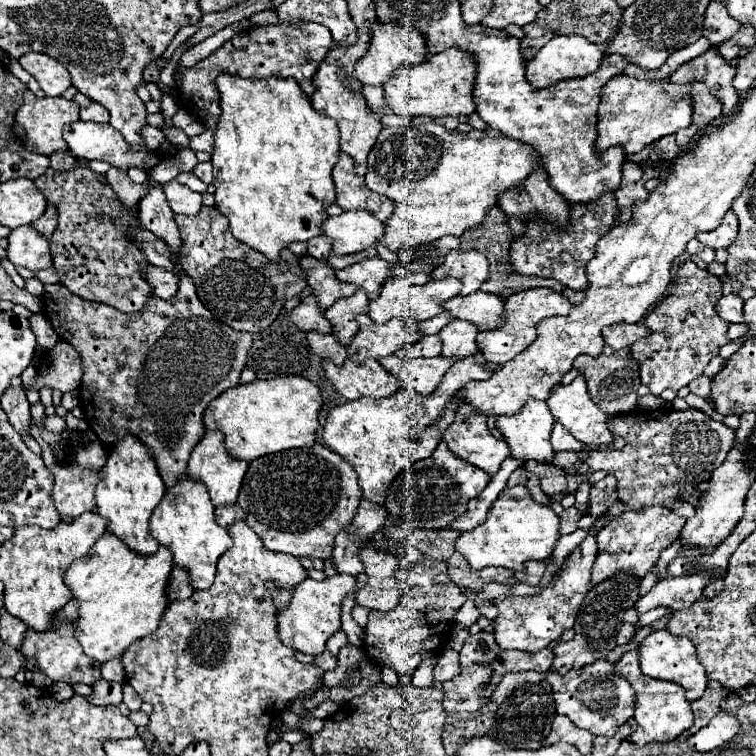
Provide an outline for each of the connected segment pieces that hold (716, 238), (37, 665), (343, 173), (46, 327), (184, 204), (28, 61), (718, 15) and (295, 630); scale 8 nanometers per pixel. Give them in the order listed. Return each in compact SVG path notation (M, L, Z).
M729 211L721 225L711 231L711 233L701 233L699 235L699 241L711 249L725 249L733 243L733 239L737 237L737 229L739 229L739 221L737 221L737 215L733 211Z
M71 599L57 615L53 621L53 631L47 633L35 633L33 629L27 629L25 641L19 647L23 655L27 655L27 669L33 671L43 671L49 679L53 681L65 681L69 685L75 683L85 683L85 685L95 685L101 679L101 663L93 661L81 651L81 645L75 637L75 627L79 619L79 601Z
M343 151L339 153L339 161L333 167L333 181L337 189L337 205L345 211L367 209L375 213L381 221L385 221L393 213L393 201L371 191L363 183L363 177L355 173L353 159Z
M41 313L31 315L31 317L29 317L29 323L31 323L33 333L37 335L37 343L39 343L41 349L49 351L49 349L53 349L53 347L57 345L59 337L55 335L55 331L51 329L51 325L47 323L47 319L45 319Z
M177 181L165 183L165 197L169 207L173 209L173 213L181 213L181 215L197 215L201 209L201 195L191 191L187 185L179 185Z
M27 53L19 57L19 63L27 73L31 73L39 81L41 89L49 97L59 97L71 87L67 67L57 59L47 57L45 53Z
M715 1L709 3L705 11L705 27L703 27L703 37L711 41L711 45L721 45L723 41L731 39L737 29L741 29L741 23L729 17L727 9Z
M343 573L325 577L323 581L305 579L299 585L295 585L293 587L295 593L289 607L277 615L281 641L285 645L291 645L295 651L321 655L325 651L329 637L333 637L341 629L341 603L351 591L355 591L355 587L357 587L357 577Z

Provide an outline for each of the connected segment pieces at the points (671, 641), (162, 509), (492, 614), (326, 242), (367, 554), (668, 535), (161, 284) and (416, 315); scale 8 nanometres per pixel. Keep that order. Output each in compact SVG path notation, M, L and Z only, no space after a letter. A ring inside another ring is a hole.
M667 629L653 631L649 637L645 637L645 641L639 645L639 661L641 661L641 671L647 677L673 681L673 683L681 685L685 689L687 701L699 699L707 687L707 675L705 675L703 665L697 661L695 645L685 637L677 637L677 635L669 633Z
M183 473L173 487L167 487L161 503L151 517L151 535L167 545L173 553L173 561L191 573L195 589L209 589L215 581L217 559L231 549L233 539L229 531L215 521L215 507L203 481L195 481L189 473Z
M489 583L485 585L477 597L475 597L475 607L479 609L479 613L483 617L487 617L489 621L495 621L497 619L497 609L495 609L495 597L497 595L505 595L509 593L509 587L507 585L499 585L499 583Z
M321 235L307 242L308 253L317 259L327 259L332 252L332 239Z
M365 547L359 553L365 573L369 577L367 585L355 593L355 601L361 607L377 609L377 611L391 611L399 603L399 583L395 579L395 571L399 561L395 555L383 549Z
M645 507L639 511L621 513L611 523L607 523L603 531L597 533L599 553L593 565L591 583L597 585L613 577L617 571L633 573L639 579L645 577L647 571L657 563L659 553L679 537L681 529L683 529L683 517L665 507Z
M151 265L151 267L145 271L145 277L155 285L155 297L165 299L165 301L171 299L171 297L175 297L179 285L177 285L177 277L175 277L173 273Z
M393 277L387 279L383 283L381 295L371 301L371 309L369 309L369 317L375 323L387 323L391 317L401 317L401 319L415 319L415 321L425 321L431 319L439 313L443 313L443 301L449 301L451 297L459 295L463 289L463 283L455 277L445 277L445 279L431 279L425 285L413 285L409 279L405 277Z

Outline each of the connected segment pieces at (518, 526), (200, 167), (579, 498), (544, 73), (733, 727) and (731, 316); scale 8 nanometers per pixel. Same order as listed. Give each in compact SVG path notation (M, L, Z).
M505 487L497 501L491 505L485 523L471 531L461 533L455 547L463 553L471 569L479 571L483 567L509 567L513 571L525 571L529 559L547 561L561 537L561 519L549 505L537 503L527 487Z
M207 161L207 163L197 163L197 167L193 169L193 173L203 181L203 183L211 183L211 171L213 171L213 165L211 165L211 161Z
M584 481L580 484L578 489L575 492L575 504L574 506L579 509L583 514L586 514L589 502L589 492L591 485L588 481Z
M561 35L561 37L553 37L547 45L543 45L539 49L539 53L527 63L525 71L527 71L527 81L533 87L551 87L557 85L561 81L569 81L569 79L581 79L589 73L593 73L599 67L599 61L603 57L601 47L597 47L595 43L589 43L585 37L579 35Z
M719 713L709 721L709 725L705 725L697 733L689 735L687 745L697 751L713 751L713 749L725 745L737 733L739 733L739 721L729 719L729 713Z
M725 295L715 305L717 315L727 323L743 323L743 299L739 295Z

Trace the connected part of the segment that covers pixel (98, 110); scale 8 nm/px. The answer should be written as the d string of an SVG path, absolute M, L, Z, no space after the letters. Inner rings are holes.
M83 93L75 95L75 101L81 107L81 121L97 121L97 123L109 123L109 113L103 105L99 105L97 101L91 101L89 97L85 97Z

